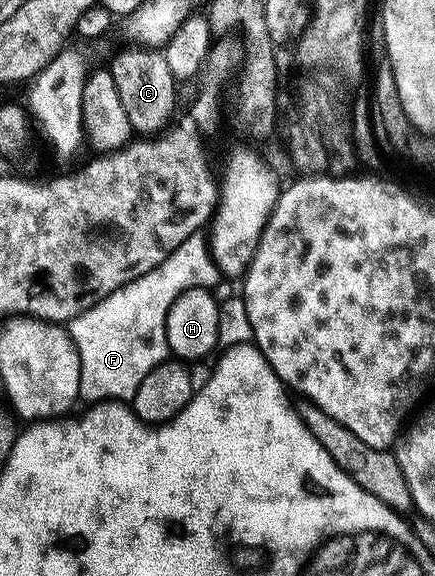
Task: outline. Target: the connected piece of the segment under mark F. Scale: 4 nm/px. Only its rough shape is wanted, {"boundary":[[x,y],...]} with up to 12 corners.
{"boundary":[[189,235],[69,329],[80,397],[130,401],[168,357],[166,316],[221,271]]}

